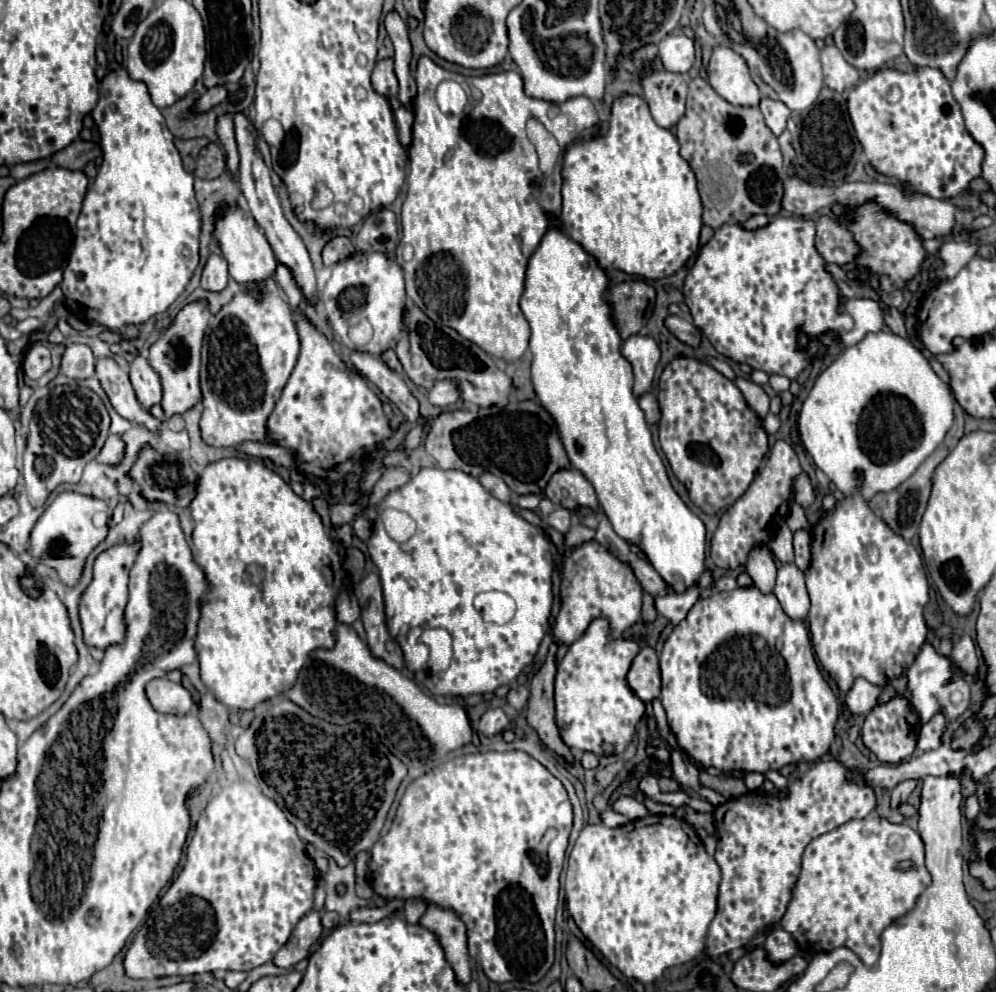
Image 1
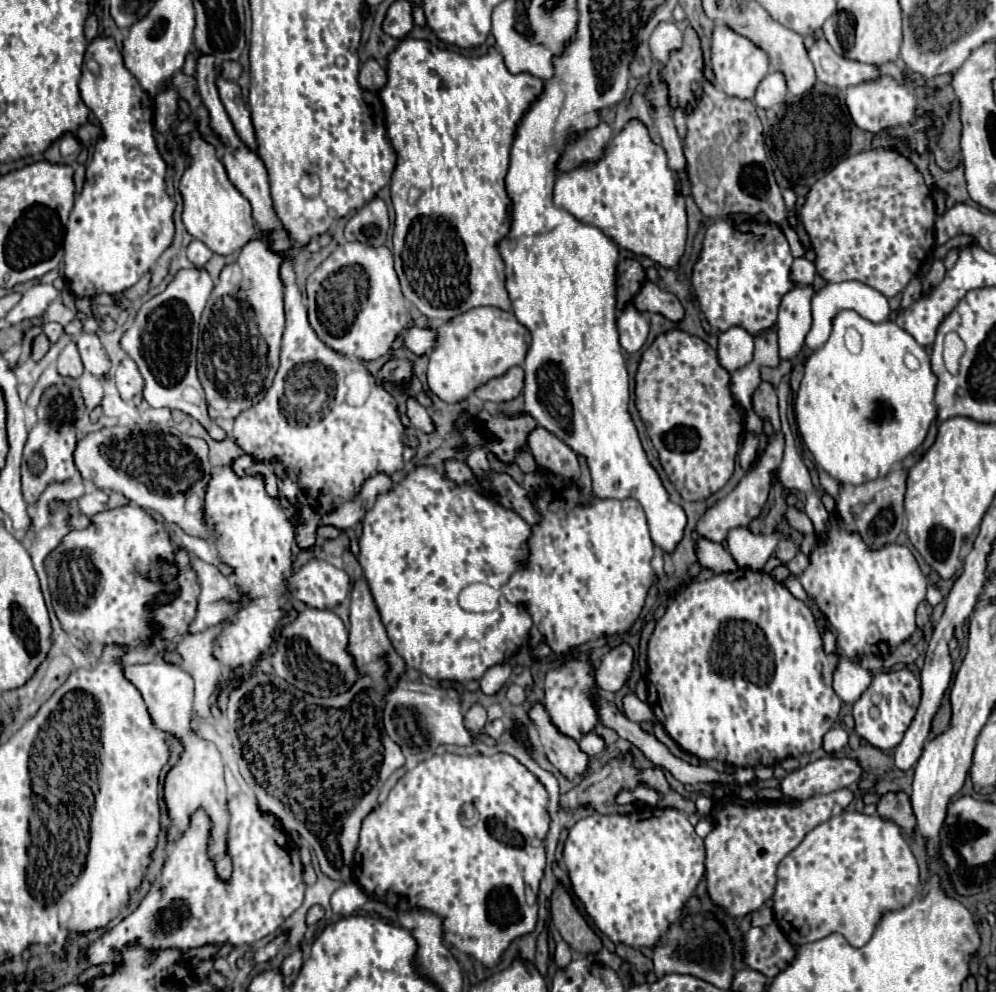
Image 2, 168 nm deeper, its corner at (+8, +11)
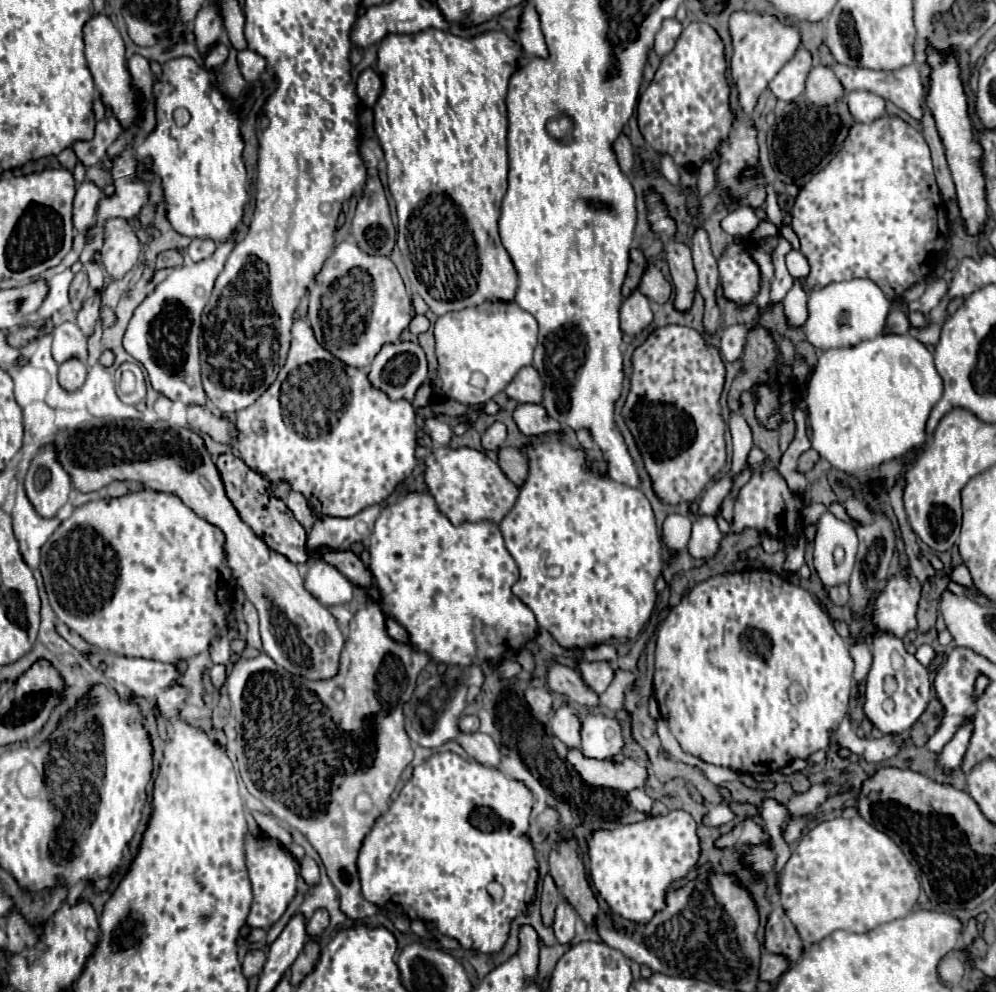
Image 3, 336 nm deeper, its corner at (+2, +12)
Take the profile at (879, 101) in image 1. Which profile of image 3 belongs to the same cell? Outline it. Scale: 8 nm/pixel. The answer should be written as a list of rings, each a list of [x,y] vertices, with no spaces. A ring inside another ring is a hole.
[[[851,91],[847,95],[851,115],[861,123],[871,123],[885,113],[885,99],[871,91]]]

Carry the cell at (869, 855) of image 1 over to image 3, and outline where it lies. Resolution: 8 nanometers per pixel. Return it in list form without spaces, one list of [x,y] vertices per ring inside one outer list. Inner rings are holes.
[[[861,817],[823,821],[807,831],[781,871],[781,905],[803,943],[817,943],[837,929],[867,933],[915,909],[919,881],[903,851]]]

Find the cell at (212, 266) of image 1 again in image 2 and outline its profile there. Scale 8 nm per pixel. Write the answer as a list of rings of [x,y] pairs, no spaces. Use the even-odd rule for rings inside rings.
[[[193,240],[189,246],[187,246],[187,258],[199,268],[199,266],[205,266],[209,260],[211,260],[213,252],[201,242],[201,240]]]

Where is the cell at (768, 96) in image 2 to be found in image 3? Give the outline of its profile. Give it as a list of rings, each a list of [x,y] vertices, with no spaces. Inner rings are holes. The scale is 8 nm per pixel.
[[[797,49],[793,59],[771,79],[769,89],[777,99],[793,101],[805,89],[807,73],[811,71],[811,53],[807,49]]]

